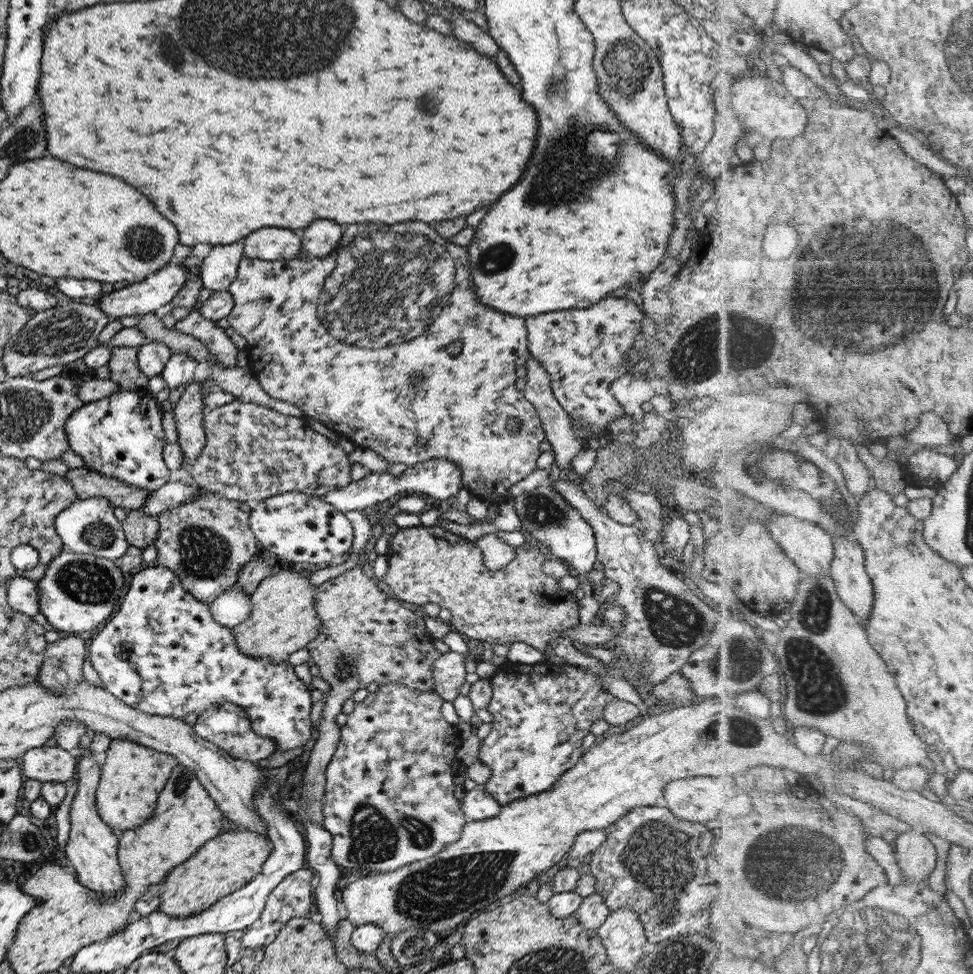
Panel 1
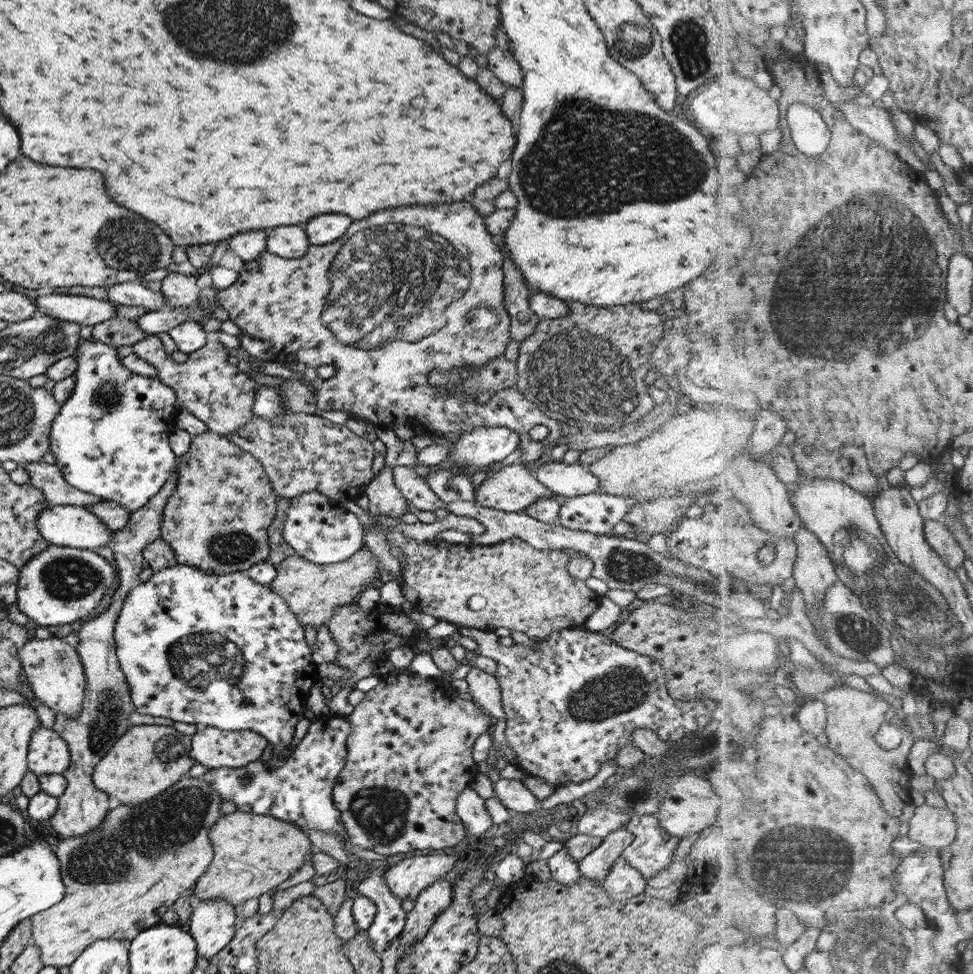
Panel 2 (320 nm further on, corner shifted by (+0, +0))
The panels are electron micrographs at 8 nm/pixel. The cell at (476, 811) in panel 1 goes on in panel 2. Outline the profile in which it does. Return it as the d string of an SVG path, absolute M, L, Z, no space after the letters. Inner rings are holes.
M500 778L492 785L492 790L493 798L496 798L508 813L529 814L538 809L536 798L520 780Z

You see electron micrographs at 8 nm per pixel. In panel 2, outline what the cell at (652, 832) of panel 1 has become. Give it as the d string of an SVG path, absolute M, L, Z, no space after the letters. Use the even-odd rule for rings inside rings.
M631 814L625 830L633 839L619 857L623 857L643 879L652 878L658 871L673 863L671 855L680 840L659 827L659 818L656 815Z

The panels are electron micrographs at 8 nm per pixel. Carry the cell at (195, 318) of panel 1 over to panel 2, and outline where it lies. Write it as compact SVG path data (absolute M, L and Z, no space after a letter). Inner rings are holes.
M168 272L160 280L160 293L171 308L189 307L196 305L199 290L195 285L196 275L185 275L177 272Z

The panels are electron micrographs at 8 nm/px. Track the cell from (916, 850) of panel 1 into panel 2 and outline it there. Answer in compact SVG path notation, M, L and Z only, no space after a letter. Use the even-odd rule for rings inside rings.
M919 806L909 824L908 837L929 850L942 850L957 837L955 814L948 807Z

